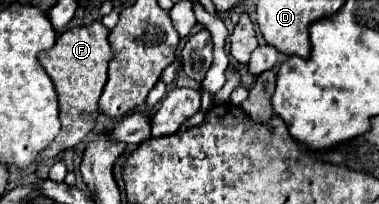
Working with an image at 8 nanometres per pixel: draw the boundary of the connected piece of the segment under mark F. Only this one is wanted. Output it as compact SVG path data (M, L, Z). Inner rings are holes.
M94 21L90 25L80 25L80 27L64 31L62 35L58 35L52 49L40 51L38 59L42 67L46 69L46 73L52 77L56 93L58 93L60 121L62 121L60 133L50 143L50 147L42 151L40 155L42 159L56 157L58 153L78 145L94 129L96 119L98 119L98 97L106 85L108 61L112 59L108 33L110 31L100 21Z

